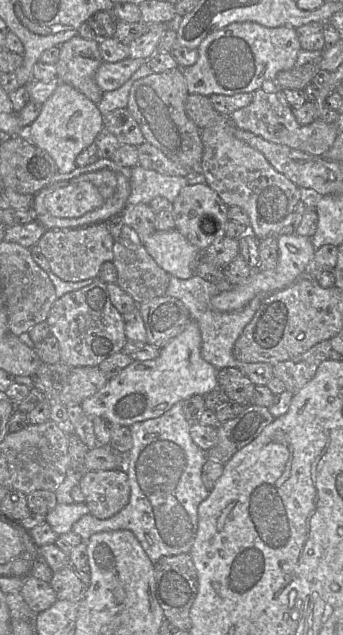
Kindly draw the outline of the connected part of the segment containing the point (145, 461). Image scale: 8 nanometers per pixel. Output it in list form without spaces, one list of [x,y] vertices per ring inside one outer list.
[[[183,401],[159,417],[130,425],[133,446],[124,463],[131,489],[128,504],[108,519],[85,514],[71,531],[87,542],[98,532],[129,530],[153,563],[164,556],[189,553],[197,534],[199,505],[210,494],[202,481],[207,452],[193,442],[191,425],[184,416]]]

